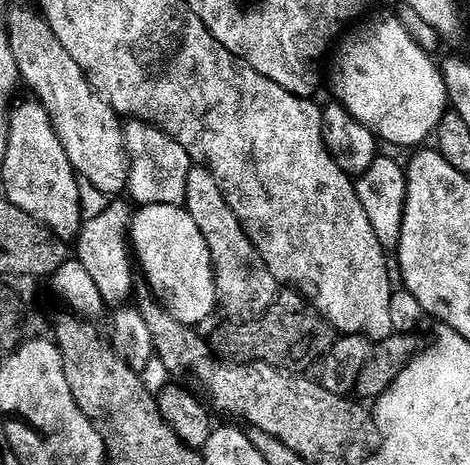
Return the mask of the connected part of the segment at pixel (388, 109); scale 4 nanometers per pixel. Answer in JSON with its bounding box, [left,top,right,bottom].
[332,16,450,146]

